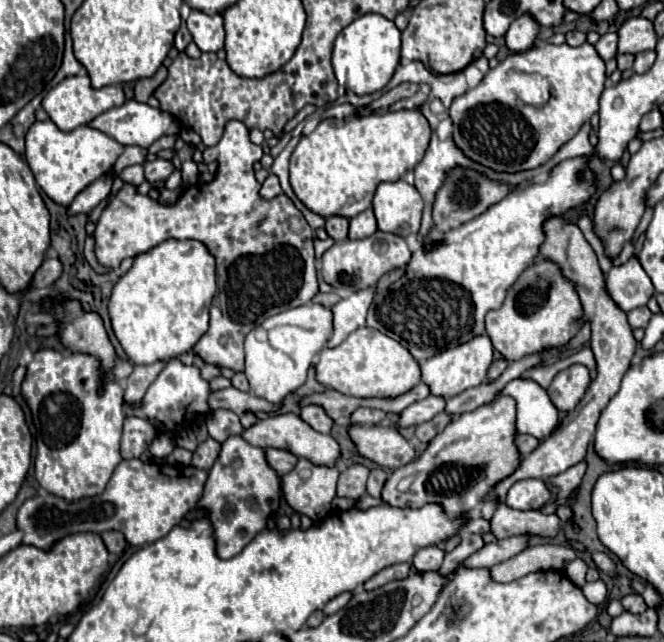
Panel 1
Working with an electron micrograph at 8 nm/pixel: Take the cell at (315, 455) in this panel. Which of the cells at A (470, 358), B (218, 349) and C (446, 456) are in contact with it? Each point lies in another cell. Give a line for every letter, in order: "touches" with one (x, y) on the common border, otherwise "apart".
A: apart
B: apart
C: apart

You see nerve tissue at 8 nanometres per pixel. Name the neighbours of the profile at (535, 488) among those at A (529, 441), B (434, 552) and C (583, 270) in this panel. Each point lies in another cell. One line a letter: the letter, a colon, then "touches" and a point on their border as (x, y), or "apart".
A: apart
B: apart
C: touches (524, 479)

